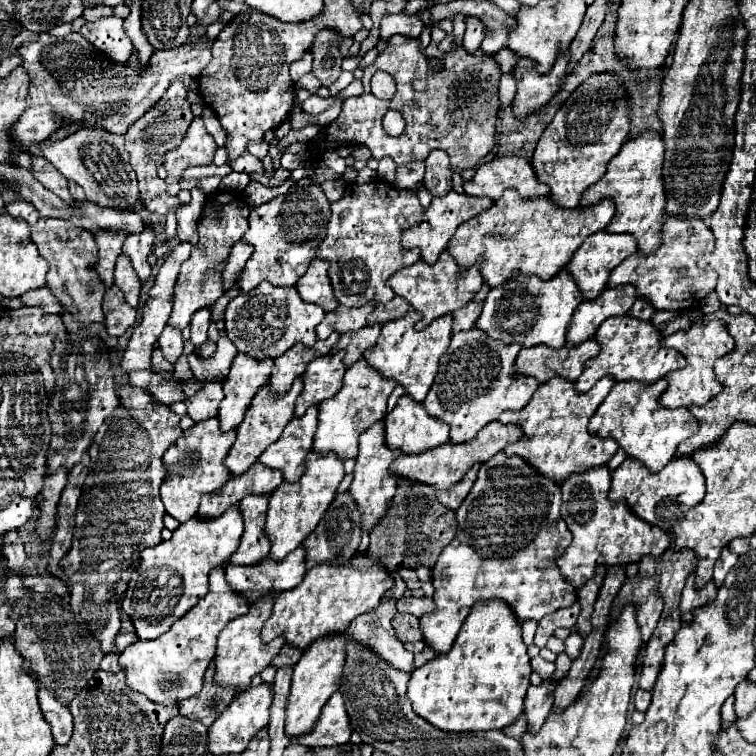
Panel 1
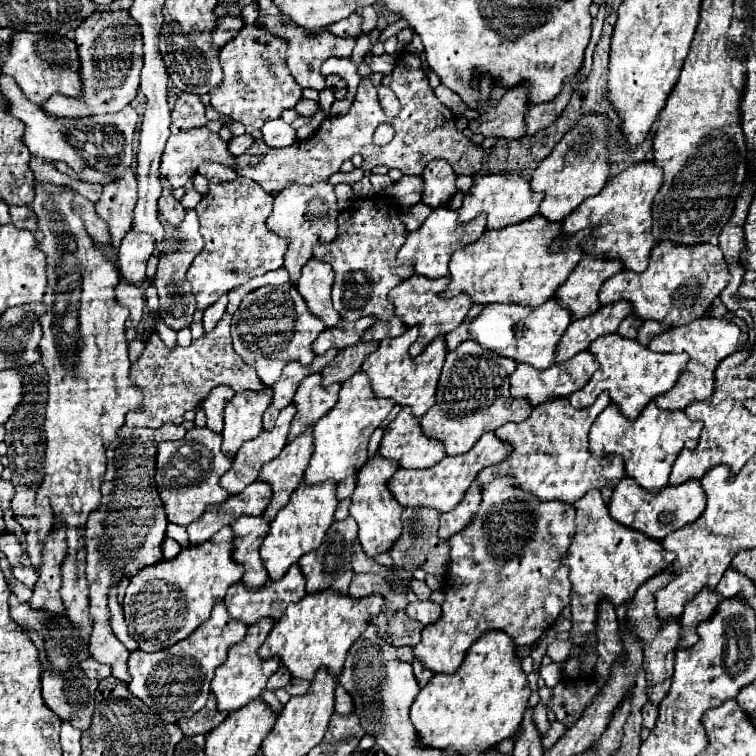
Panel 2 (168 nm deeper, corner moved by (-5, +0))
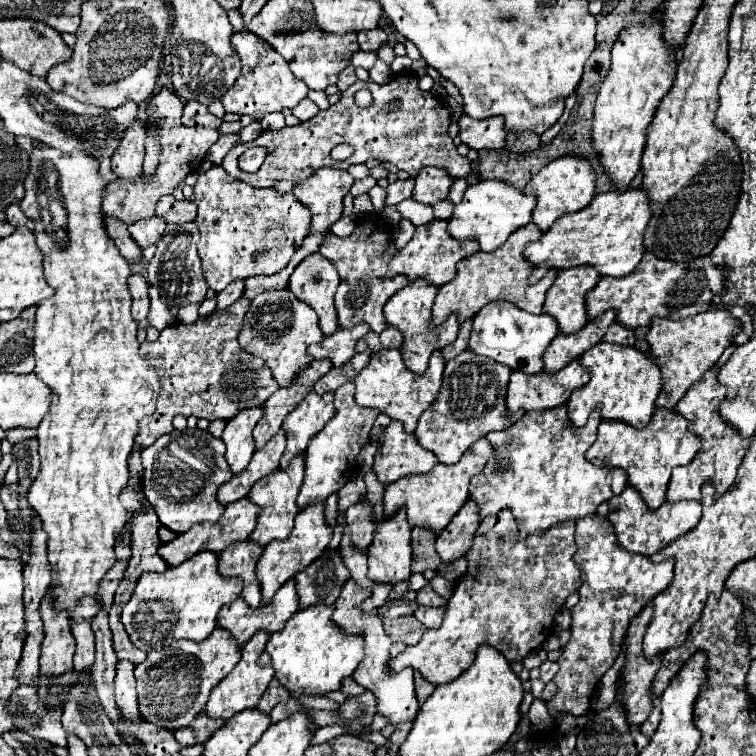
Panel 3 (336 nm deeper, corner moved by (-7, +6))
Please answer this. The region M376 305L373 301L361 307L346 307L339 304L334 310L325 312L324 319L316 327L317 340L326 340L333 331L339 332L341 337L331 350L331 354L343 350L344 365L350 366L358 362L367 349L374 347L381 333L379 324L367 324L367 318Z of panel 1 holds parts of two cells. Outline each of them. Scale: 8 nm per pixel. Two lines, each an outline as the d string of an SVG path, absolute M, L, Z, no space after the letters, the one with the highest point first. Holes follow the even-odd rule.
M373 301L361 307L346 307L339 304L334 310L325 312L324 319L316 327L317 340L328 339L333 331L345 334L361 330L361 327L367 325L367 318L376 305Z
M367 324L361 327L359 331L341 334L337 345L331 350L331 354L337 353L338 350L343 350L343 363L346 366L350 366L352 363L358 362L360 358L363 358L363 354L365 354L367 349L374 347L380 333L381 326L379 326L379 324Z

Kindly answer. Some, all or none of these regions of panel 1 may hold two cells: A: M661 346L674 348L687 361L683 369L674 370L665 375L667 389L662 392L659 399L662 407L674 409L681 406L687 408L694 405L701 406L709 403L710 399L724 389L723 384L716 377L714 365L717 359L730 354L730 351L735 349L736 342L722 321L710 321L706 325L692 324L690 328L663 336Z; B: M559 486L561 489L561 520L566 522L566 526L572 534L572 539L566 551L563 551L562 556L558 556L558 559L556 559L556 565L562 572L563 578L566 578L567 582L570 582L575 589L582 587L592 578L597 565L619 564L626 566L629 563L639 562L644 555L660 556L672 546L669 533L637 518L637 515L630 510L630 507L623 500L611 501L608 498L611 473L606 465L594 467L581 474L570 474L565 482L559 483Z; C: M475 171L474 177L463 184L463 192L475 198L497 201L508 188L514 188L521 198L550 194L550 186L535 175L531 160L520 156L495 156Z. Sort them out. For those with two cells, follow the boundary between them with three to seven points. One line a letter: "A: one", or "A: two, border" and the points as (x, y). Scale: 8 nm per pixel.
A: one
B: one
C: one

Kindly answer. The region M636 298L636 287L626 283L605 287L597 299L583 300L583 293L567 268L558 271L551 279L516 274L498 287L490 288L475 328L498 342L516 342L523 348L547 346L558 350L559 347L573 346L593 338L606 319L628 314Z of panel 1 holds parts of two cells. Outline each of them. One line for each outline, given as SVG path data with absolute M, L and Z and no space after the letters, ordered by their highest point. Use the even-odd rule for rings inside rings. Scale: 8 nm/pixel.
M567 268L558 271L551 279L538 278L538 275L516 274L505 280L498 287L491 287L486 295L482 313L476 321L475 328L481 330L487 338L497 339L498 342L520 343L521 347L547 346L558 350L566 344L566 333L573 319L573 313L582 304L583 293L579 290L574 277Z
M626 283L617 287L605 287L597 299L582 300L582 304L573 313L565 346L573 346L593 338L606 319L628 314L636 298L636 287Z

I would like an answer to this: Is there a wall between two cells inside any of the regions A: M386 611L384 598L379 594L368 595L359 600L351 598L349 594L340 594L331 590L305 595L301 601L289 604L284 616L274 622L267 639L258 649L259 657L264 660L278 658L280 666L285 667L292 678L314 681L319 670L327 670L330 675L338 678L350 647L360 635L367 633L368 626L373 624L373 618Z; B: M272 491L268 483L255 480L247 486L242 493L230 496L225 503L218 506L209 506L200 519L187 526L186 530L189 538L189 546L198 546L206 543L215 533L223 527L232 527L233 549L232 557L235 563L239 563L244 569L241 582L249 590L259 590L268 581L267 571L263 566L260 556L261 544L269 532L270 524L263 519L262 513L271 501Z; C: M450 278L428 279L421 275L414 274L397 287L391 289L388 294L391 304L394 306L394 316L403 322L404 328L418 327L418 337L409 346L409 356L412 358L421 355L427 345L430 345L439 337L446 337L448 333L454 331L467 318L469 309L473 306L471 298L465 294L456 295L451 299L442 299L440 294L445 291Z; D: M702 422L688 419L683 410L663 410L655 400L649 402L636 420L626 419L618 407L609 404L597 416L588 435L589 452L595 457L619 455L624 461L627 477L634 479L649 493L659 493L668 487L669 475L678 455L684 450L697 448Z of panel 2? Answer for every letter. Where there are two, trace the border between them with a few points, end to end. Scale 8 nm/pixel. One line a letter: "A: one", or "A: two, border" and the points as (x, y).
A: one
B: two, border (261, 516), (243, 514), (229, 525)
C: one
D: one

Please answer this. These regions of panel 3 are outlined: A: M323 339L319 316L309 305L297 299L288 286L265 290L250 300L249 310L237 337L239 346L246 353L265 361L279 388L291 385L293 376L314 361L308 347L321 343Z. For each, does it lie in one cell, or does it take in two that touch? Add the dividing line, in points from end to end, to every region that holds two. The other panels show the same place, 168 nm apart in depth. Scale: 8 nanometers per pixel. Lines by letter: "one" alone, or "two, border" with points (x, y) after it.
A: one

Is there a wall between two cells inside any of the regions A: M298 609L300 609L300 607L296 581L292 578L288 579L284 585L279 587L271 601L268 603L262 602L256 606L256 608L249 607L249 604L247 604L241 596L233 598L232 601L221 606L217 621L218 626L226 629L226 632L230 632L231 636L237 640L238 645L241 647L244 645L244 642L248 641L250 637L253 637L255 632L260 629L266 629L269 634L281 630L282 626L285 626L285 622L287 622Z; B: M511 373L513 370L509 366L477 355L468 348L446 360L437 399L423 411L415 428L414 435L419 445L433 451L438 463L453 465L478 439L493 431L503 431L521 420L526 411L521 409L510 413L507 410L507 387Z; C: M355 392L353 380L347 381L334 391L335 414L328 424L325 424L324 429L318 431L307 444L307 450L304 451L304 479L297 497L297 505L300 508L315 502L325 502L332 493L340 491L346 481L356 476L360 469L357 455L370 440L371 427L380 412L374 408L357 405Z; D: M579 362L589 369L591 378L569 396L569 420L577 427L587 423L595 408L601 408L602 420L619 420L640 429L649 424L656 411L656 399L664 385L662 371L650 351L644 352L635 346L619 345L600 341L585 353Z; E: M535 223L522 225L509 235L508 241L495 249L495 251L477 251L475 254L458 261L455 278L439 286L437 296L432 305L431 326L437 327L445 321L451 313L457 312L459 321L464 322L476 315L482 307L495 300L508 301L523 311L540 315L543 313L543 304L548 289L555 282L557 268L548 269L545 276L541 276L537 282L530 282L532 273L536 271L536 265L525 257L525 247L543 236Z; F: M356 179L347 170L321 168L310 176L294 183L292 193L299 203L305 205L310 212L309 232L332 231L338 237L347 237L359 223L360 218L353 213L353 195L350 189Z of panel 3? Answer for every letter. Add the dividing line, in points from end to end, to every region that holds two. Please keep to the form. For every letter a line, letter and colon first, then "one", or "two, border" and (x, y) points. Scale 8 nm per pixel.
A: one
B: one
C: one
D: one
E: one
F: two, border (350, 192), (344, 195), (340, 216), (330, 229)

